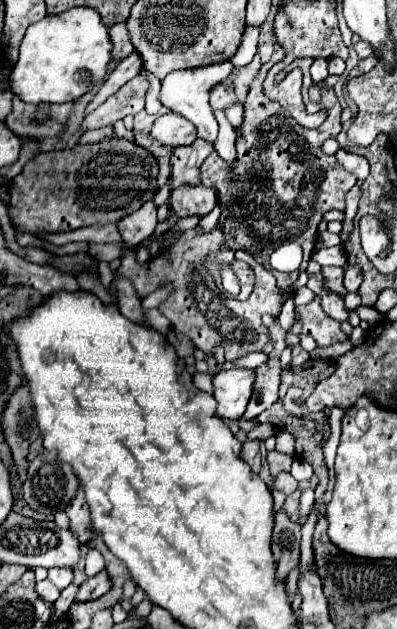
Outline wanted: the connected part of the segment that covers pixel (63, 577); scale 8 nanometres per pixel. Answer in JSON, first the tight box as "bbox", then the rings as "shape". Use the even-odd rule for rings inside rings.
{"bbox":[48,568,74,588],"shape":[[[50,568],[48,570],[48,580],[56,586],[56,588],[66,588],[70,582],[72,582],[72,578],[74,578],[74,574],[72,574],[72,570],[68,570],[68,568]]]}

